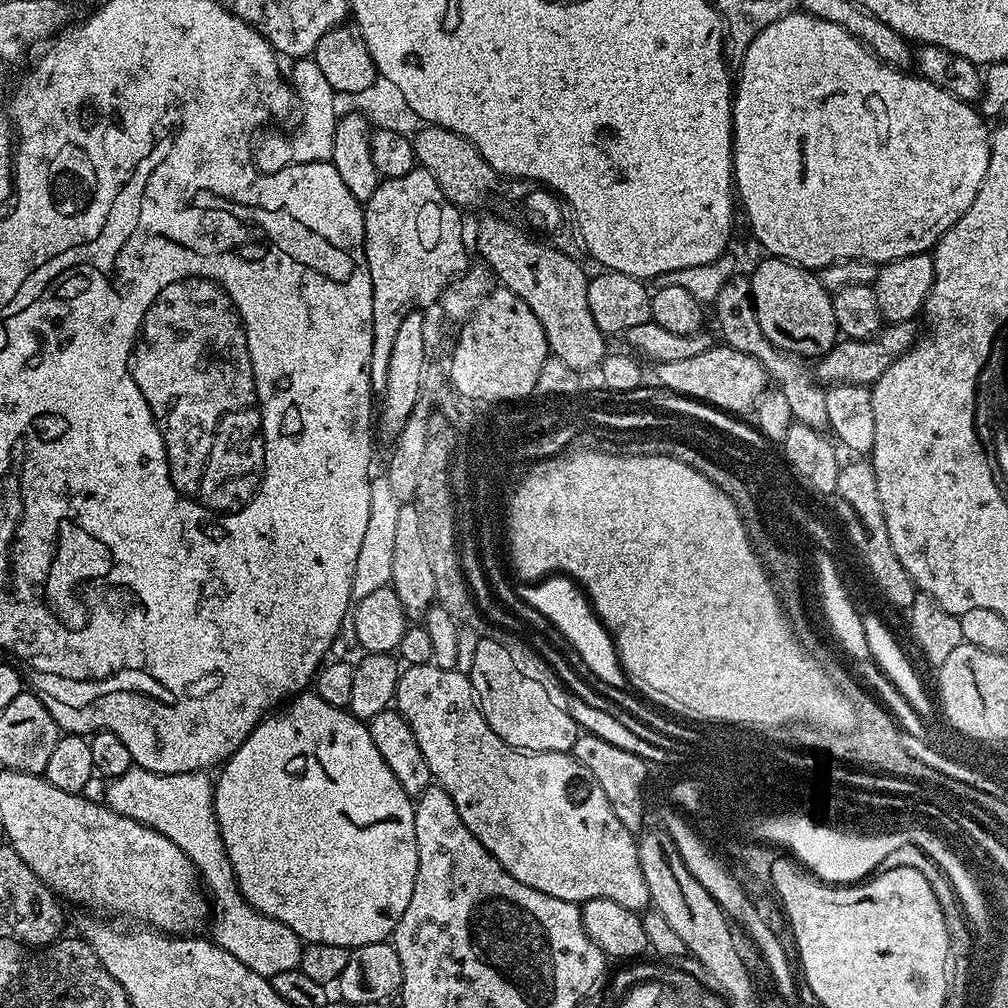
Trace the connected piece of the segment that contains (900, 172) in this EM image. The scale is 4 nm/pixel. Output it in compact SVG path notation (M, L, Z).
M797 10L770 22L766 30L750 42L738 65L740 77L734 80L732 102L732 175L738 204L744 207L744 216L752 236L765 248L769 257L788 260L799 268L819 270L837 262L867 262L877 266L901 260L936 247L942 234L970 210L978 198L978 186L990 162L990 131L985 117L969 101L954 98L946 90L938 90L930 81L908 70L883 64L854 34L842 30L834 22L826 22L803 10Z

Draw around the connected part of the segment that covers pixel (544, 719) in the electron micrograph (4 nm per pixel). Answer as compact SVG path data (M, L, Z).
M480 639L478 650L474 650L470 679L480 713L486 718L490 730L502 738L502 742L524 752L571 753L578 735L574 718L570 718L562 706L557 706L544 687L534 682L534 678L525 678L498 642Z

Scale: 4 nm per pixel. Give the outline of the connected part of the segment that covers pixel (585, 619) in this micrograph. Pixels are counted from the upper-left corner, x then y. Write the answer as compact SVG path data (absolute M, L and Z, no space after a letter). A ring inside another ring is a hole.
M554 574L535 582L523 583L518 594L522 601L550 620L574 648L595 681L600 680L612 688L627 687L627 676L620 664L612 636L593 611L587 593L575 581L562 574Z

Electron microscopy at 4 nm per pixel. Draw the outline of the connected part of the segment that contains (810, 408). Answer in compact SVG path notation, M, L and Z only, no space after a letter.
M735 274L722 286L714 301L716 308L716 324L720 327L720 336L725 345L734 350L742 350L742 354L750 354L767 370L769 377L778 383L778 390L786 394L786 402L790 402L793 417L799 423L819 428L828 428L826 418L826 391L819 380L816 379L813 369L808 368L801 357L793 352L783 352L766 334L762 334L762 326L758 322L756 307L752 301L752 282L747 275Z

